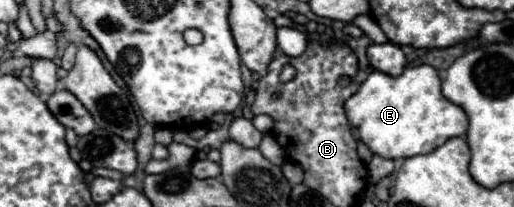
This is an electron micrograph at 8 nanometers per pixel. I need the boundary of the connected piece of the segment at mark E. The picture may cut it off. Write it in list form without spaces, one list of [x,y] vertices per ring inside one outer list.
[[[431,65],[407,67],[399,77],[373,71],[359,91],[345,101],[345,113],[371,153],[383,159],[407,159],[427,155],[451,137],[467,131],[467,115],[461,107],[449,103],[441,93],[441,79]]]

